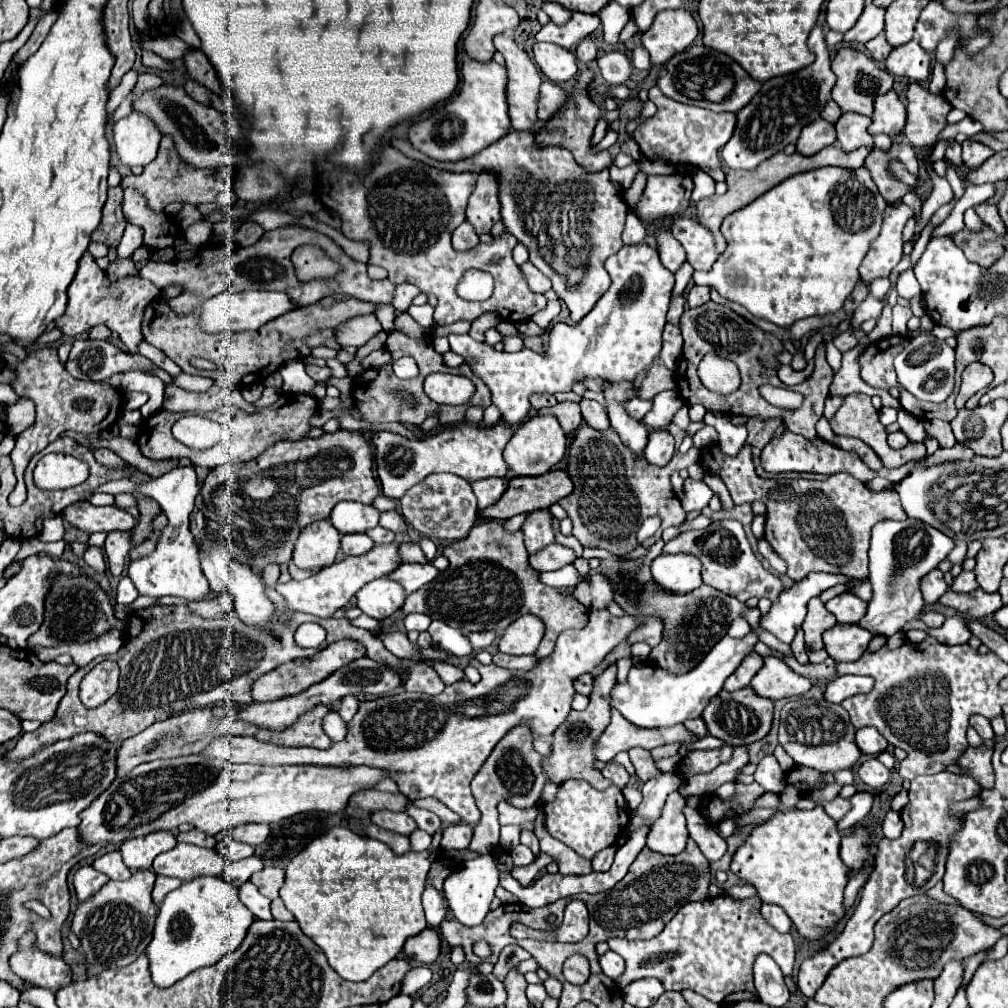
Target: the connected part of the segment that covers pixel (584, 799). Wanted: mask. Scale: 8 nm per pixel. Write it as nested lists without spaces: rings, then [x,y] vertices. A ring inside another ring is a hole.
[[[566,780],[558,786],[556,798],[544,804],[544,826],[550,836],[558,838],[560,842],[576,850],[582,858],[590,860],[600,850],[616,842],[616,838],[630,820],[628,814],[628,804],[618,788],[610,786],[606,790],[596,790],[586,780]]]

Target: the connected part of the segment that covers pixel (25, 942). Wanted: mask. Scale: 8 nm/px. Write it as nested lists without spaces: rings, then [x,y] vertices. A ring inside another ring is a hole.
[[[32,932],[22,936],[20,950],[10,958],[10,968],[28,984],[48,988],[52,992],[58,992],[72,980],[70,968],[62,958],[52,958],[34,948]]]

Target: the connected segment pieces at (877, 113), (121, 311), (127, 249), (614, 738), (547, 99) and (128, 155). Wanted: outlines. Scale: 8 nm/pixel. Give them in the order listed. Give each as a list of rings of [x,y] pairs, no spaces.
[[[894,90],[874,98],[874,114],[872,124],[868,128],[872,136],[884,132],[890,138],[894,138],[904,130],[904,124],[906,124],[906,108]]]
[[[84,252],[78,272],[68,288],[68,308],[66,312],[56,320],[56,328],[66,336],[78,336],[82,332],[88,332],[90,328],[98,324],[106,324],[110,330],[116,330],[120,334],[120,340],[128,346],[132,354],[138,354],[138,344],[142,342],[140,332],[140,320],[146,304],[150,304],[160,290],[150,284],[144,278],[126,278],[122,282],[110,284],[106,274],[98,268],[96,260],[90,256],[90,252]]]
[[[134,224],[126,226],[126,232],[122,236],[122,242],[118,246],[118,258],[132,258],[132,254],[142,246],[142,228],[134,228]]]
[[[612,710],[612,722],[606,726],[606,730],[600,734],[600,738],[594,742],[594,756],[600,762],[610,762],[618,752],[630,750],[634,746],[652,750],[656,746],[668,744],[668,742],[694,742],[696,736],[692,736],[682,724],[672,728],[658,728],[658,730],[644,730],[634,724],[630,724],[618,710]]]
[[[542,82],[538,94],[538,120],[546,122],[568,100],[568,94],[554,82]]]
[[[132,110],[130,116],[114,124],[114,144],[124,166],[146,166],[150,164],[160,146],[162,134],[156,124],[142,112]]]

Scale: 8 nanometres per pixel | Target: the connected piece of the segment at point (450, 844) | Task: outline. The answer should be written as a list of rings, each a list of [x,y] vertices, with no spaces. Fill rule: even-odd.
[[[460,822],[444,828],[442,834],[442,850],[466,850],[472,840],[472,826]]]

